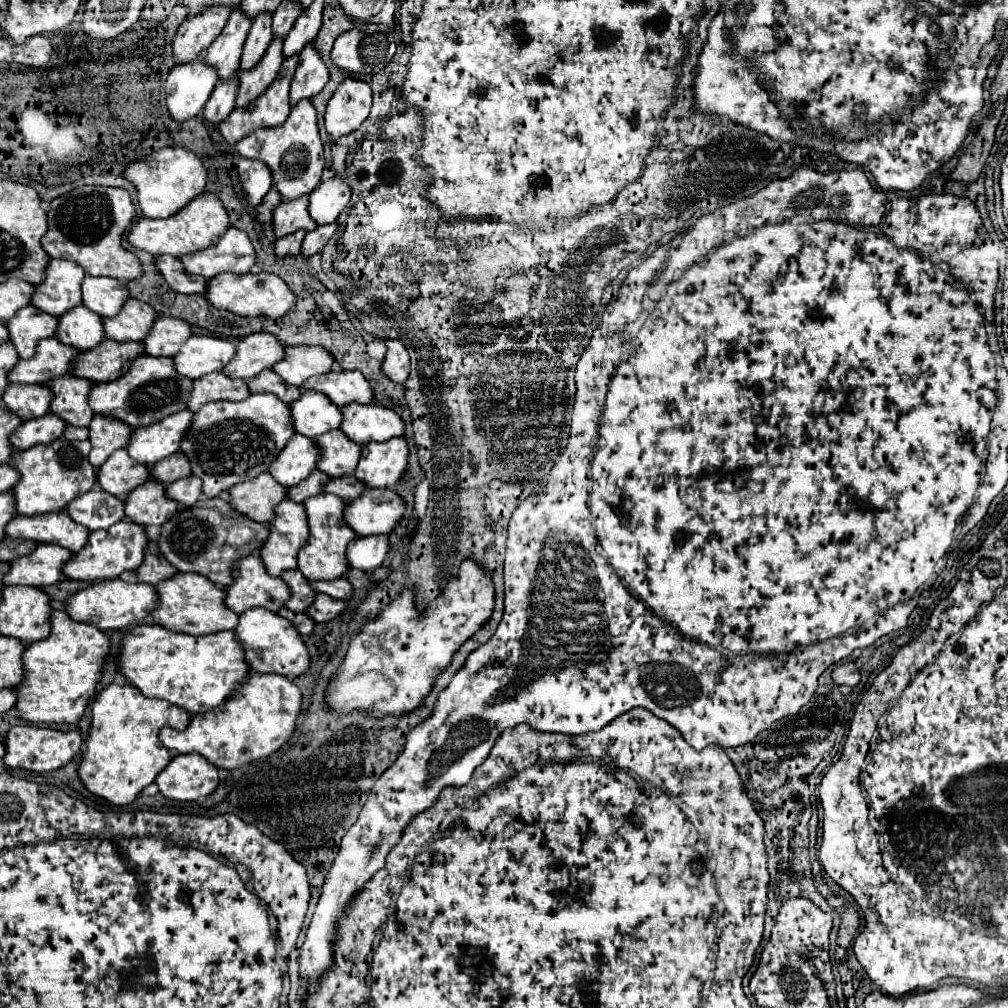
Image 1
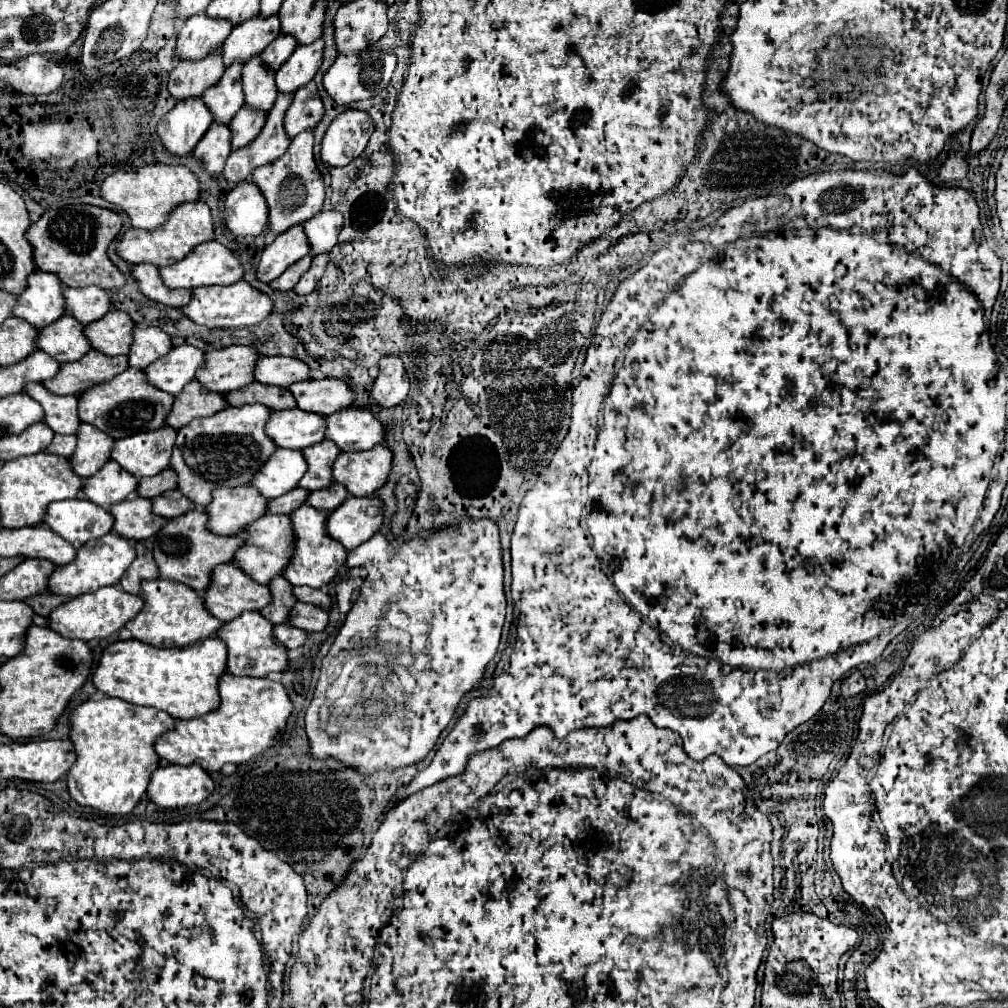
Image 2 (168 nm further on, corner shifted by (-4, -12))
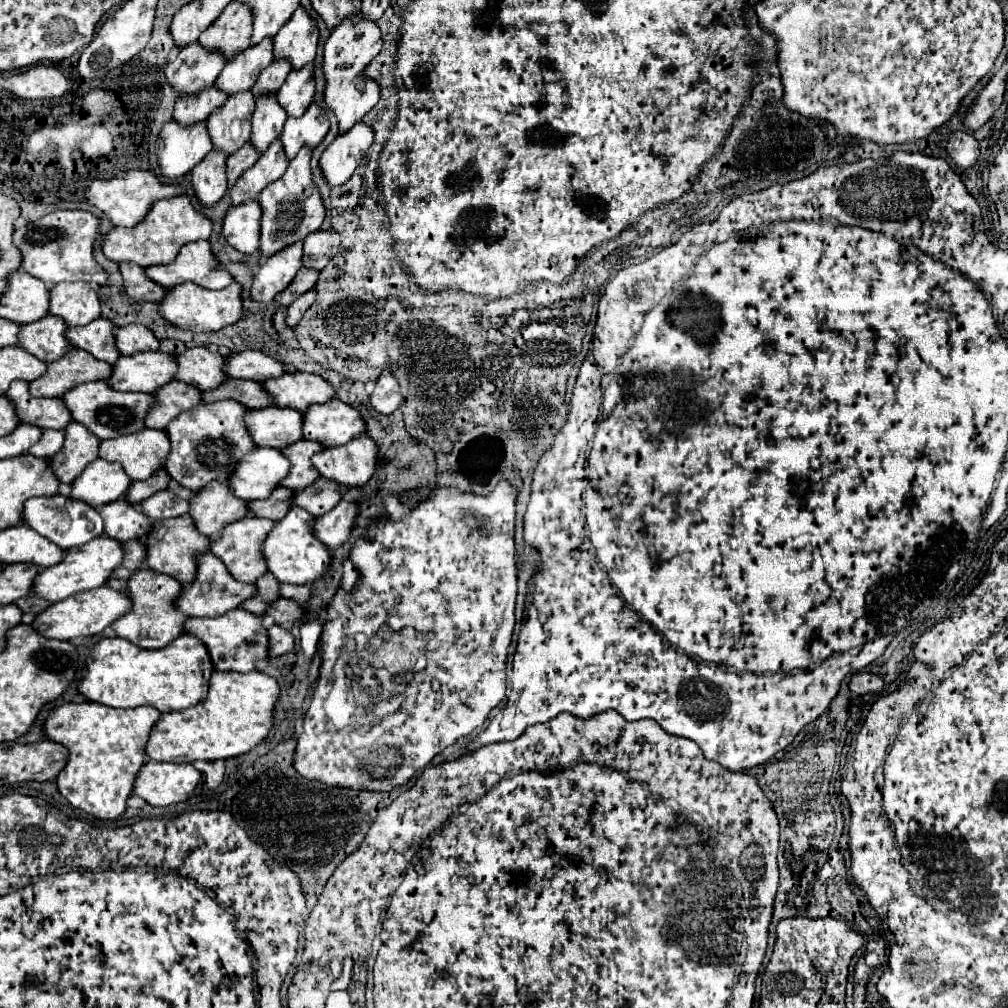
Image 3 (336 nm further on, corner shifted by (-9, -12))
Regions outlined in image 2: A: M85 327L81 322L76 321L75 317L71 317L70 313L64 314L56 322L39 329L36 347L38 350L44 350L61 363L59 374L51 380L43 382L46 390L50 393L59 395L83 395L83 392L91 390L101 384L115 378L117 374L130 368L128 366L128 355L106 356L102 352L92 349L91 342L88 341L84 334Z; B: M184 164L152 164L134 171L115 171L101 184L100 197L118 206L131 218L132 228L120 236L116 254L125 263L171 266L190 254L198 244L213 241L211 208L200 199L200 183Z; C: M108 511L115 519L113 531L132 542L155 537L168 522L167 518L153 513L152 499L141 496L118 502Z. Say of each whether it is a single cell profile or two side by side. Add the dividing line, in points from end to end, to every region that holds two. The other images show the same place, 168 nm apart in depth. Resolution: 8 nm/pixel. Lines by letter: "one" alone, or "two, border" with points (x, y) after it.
A: two, border (92, 349), (78, 359), (66, 361), (62, 365)
B: two, border (200, 199), (178, 205), (167, 216), (166, 220), (157, 227), (152, 229), (133, 227)
C: one

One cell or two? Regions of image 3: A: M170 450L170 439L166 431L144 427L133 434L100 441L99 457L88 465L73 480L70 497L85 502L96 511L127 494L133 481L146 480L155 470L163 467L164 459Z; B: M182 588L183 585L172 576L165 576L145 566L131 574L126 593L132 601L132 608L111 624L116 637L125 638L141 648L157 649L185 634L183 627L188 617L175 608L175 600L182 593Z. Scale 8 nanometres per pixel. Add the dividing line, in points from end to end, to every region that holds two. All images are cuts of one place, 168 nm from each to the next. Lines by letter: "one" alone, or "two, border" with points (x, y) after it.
A: two, border (99, 457), (107, 461), (117, 462), (132, 481)
B: one

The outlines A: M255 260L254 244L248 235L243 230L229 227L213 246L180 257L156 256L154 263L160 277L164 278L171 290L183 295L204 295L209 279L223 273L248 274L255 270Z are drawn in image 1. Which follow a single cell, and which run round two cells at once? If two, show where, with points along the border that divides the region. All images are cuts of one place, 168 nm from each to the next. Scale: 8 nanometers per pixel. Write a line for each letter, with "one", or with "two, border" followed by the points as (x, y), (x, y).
A: two, border (178, 257), (182, 267), (189, 274), (198, 274), (207, 280)

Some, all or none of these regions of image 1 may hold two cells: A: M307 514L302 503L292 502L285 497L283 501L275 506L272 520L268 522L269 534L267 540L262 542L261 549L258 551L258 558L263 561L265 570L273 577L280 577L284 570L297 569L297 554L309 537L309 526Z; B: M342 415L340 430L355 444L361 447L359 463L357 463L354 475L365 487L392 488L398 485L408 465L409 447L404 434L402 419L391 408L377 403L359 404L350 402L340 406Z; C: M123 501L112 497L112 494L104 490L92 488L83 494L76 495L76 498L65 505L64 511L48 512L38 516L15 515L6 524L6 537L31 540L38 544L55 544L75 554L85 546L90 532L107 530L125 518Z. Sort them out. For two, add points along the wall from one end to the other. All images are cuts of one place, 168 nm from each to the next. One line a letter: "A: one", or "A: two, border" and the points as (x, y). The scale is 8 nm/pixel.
A: one
B: two, border (401, 437), (399, 435), (384, 441), (371, 440), (362, 447)
C: two, border (64, 510), (72, 520), (90, 531)

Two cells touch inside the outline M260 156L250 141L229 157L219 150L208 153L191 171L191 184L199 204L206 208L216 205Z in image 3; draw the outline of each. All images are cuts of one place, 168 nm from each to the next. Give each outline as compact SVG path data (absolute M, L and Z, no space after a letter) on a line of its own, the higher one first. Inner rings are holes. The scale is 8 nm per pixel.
M250 141L245 143L244 147L229 155L226 161L226 178L227 178L227 191L235 186L238 179L242 177L245 170L248 170L256 164L257 159L261 156L256 152L255 147L252 146Z
M212 150L191 171L192 188L201 206L216 205L227 192L226 161L225 154Z

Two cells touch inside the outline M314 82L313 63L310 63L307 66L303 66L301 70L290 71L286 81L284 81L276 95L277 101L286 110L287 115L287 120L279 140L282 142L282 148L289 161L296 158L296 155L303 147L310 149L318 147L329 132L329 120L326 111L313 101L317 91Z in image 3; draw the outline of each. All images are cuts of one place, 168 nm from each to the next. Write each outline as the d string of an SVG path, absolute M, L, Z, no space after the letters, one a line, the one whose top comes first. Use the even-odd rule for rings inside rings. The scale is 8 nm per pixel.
M313 63L303 66L301 70L290 71L276 95L287 117L300 118L305 114L317 91L314 82Z
M314 101L300 118L287 117L279 138L289 161L296 158L300 149L315 149L329 132L327 113Z

